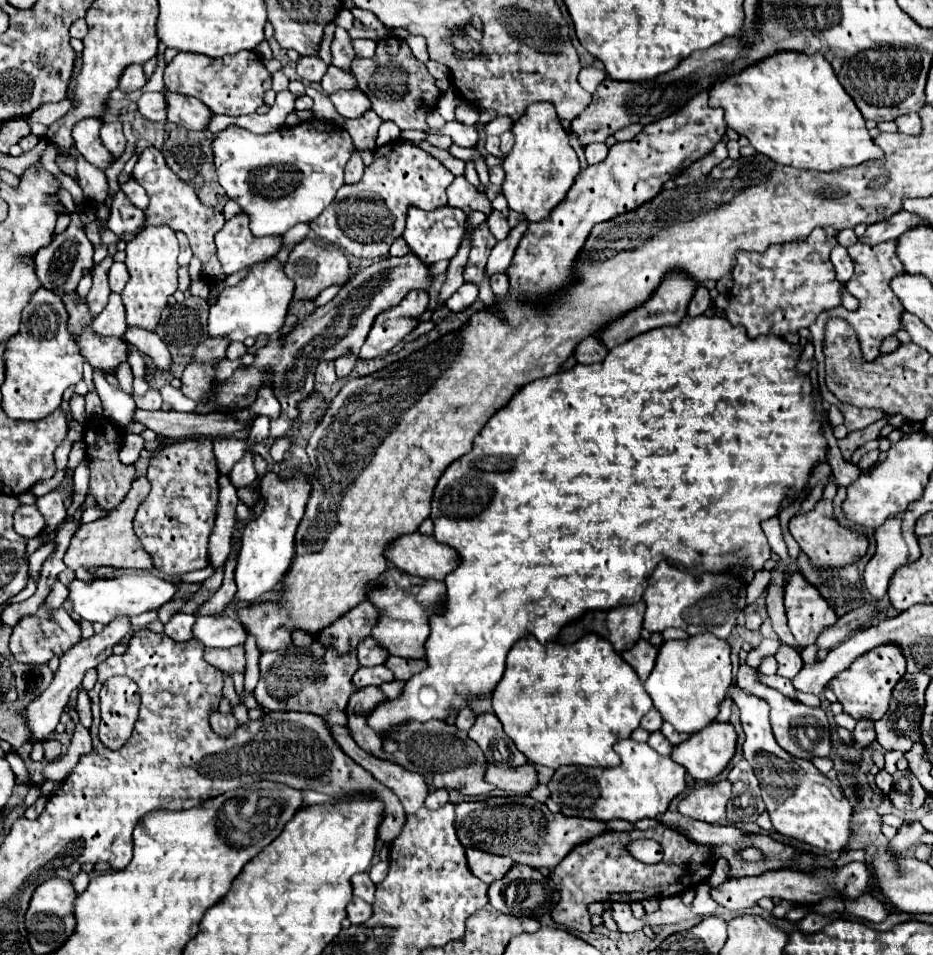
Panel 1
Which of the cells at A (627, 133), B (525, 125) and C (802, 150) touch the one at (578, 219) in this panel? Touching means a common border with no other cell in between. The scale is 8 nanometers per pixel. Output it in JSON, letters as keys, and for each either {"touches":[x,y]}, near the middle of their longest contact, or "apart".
{"A":{"touches":[633,138]},"B":{"touches":[559,202]},"C":{"touches":[716,107]}}

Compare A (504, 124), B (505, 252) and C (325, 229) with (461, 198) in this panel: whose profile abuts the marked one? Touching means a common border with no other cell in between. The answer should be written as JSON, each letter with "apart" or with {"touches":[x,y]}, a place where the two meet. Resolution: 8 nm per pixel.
{"A":"apart","B":"apart","C":{"touches":[446,189]}}

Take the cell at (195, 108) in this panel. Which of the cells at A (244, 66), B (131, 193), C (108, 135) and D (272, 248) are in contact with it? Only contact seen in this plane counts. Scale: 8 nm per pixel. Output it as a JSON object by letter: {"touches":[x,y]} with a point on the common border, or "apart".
{"A":{"touches":[191,96]},"B":"apart","C":"apart","D":"apart"}

